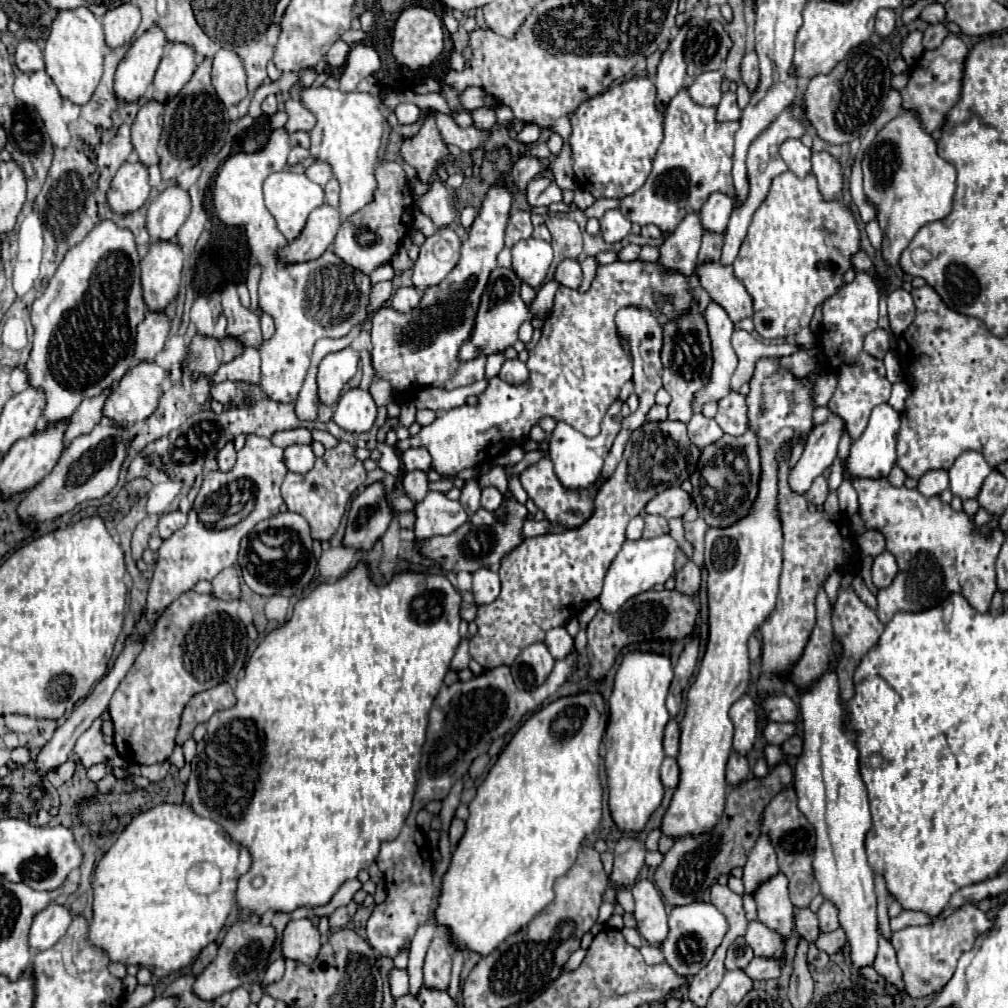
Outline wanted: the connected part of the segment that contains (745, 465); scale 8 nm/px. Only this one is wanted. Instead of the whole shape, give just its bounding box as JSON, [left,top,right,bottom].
[689,428,761,528]

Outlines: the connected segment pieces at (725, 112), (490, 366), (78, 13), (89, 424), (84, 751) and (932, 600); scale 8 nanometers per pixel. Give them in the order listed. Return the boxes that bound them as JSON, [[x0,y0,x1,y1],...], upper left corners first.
[[717,92,741,122],[485,352,505,378],[43,6,105,106],[65,388,111,446],[74,714,117,769],[853,478,1005,624]]

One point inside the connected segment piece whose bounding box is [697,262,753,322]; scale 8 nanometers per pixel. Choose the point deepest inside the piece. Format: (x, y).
(723, 287)

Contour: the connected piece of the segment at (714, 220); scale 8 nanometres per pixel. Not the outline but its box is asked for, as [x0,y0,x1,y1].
[699,194,733,232]

